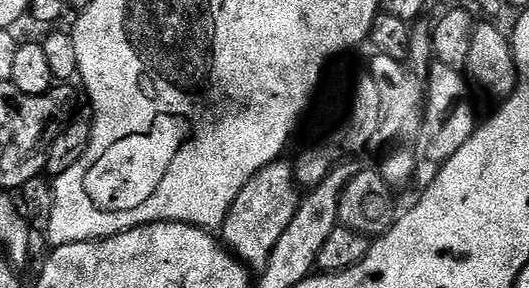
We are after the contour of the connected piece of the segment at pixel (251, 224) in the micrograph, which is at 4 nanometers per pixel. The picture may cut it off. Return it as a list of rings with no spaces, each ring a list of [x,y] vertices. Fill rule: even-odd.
[[[285,160],[272,162],[251,176],[239,196],[235,196],[235,204],[231,204],[219,227],[220,241],[250,271],[260,272],[267,260],[271,260],[271,252],[275,252],[275,244],[282,238],[287,224],[291,224],[291,216],[295,216],[302,197],[297,178],[293,175],[293,166]]]

